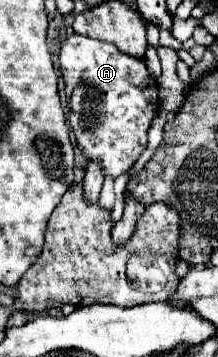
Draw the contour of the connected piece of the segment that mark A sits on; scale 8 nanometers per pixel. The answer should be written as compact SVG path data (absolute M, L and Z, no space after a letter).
M72 34L62 42L60 48L60 72L66 82L66 94L68 94L68 108L70 108L70 126L76 134L78 146L84 150L88 160L100 162L106 176L118 178L120 174L128 172L132 164L140 158L148 144L148 128L152 118L156 116L160 102L158 102L158 84L148 74L144 60L122 54L114 44L92 40L86 36Z

